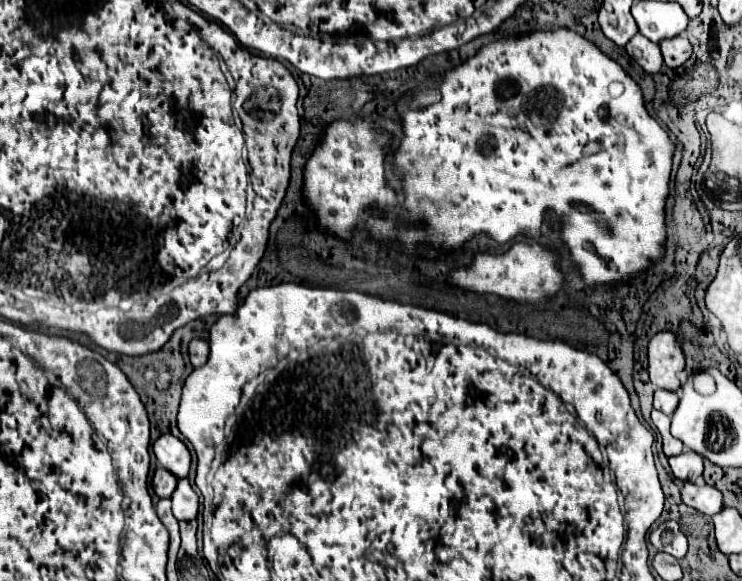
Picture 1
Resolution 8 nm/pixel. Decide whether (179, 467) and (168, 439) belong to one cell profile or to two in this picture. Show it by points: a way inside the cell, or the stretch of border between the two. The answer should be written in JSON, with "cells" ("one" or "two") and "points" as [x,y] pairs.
{"cells":"one","points":[[176,466]]}

